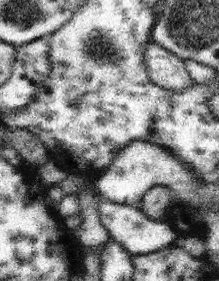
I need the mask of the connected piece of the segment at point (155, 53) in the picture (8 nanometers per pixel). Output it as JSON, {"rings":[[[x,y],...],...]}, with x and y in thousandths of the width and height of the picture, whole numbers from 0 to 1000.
{"rings":[[[694,142],[658,192],[680,278],[758,324],[840,324],[881,306],[881,281],[845,242],[840,214]]]}

